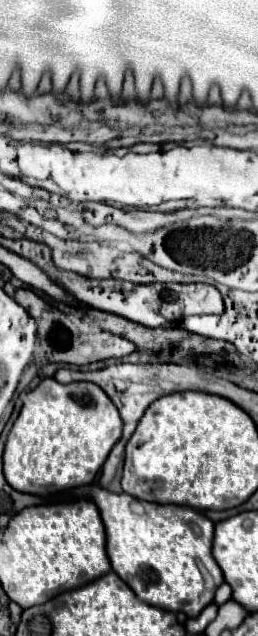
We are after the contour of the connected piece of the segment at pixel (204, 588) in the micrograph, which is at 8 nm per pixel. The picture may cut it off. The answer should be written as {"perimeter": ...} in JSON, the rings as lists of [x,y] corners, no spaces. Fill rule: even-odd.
{"perimeter":[[[95,485],[75,489],[73,495],[89,495],[99,507],[107,531],[111,567],[141,601],[165,611],[181,611],[187,617],[197,617],[213,603],[215,591],[223,583],[223,573],[211,557],[213,521],[209,517],[189,507],[147,503]]]}

